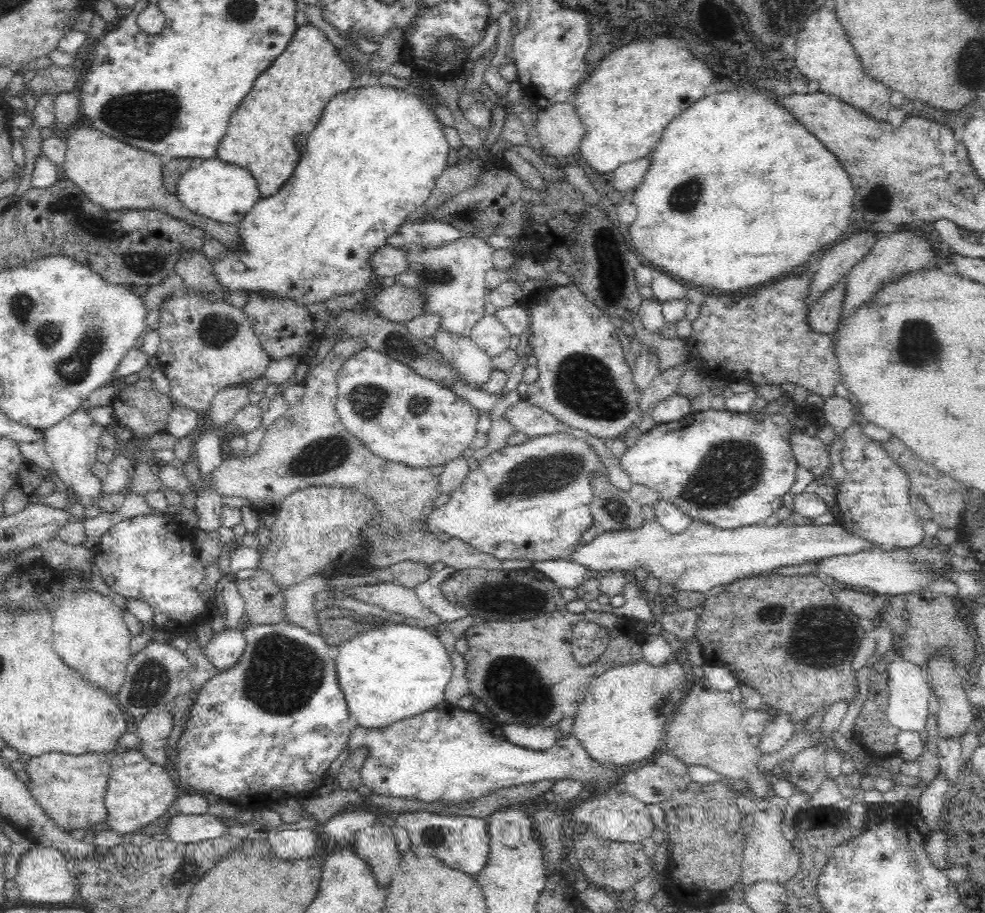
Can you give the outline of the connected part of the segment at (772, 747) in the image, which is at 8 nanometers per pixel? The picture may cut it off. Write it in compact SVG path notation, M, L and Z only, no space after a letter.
M773 711L773 714L774 718L759 735L756 748L760 754L770 754L780 750L793 737L796 729L788 713Z

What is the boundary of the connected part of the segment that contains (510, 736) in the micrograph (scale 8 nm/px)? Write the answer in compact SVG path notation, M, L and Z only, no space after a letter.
M507 724L502 726L503 736L512 744L536 752L546 752L556 744L558 734L542 726Z

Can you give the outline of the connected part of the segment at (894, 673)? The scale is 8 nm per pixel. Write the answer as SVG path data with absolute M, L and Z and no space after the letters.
M898 655L888 665L888 686L889 705L886 711L889 723L899 731L921 734L926 730L927 720L931 714L928 710L928 700L933 691L931 686L924 681L922 669Z

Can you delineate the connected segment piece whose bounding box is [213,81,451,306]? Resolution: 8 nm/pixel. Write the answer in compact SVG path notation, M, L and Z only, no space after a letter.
M368 82L357 88L348 88L344 92L334 94L326 103L326 108L322 112L322 120L314 128L308 140L308 148L304 156L298 162L296 172L282 188L270 198L259 199L255 202L252 210L239 222L239 237L241 247L229 253L213 264L213 271L219 284L223 284L232 291L246 290L246 292L263 292L267 296L283 296L291 298L294 302L306 306L313 302L328 302L332 296L342 296L342 294L353 294L362 297L371 291L373 280L376 278L370 265L366 263L366 258L371 252L376 252L376 248L386 245L386 238L398 230L398 226L412 216L412 212L422 206L434 190L438 177L448 167L449 152L451 146L444 135L444 125L431 109L431 105L426 104L422 99L422 93L414 88L396 88L395 86L382 86L379 83Z

